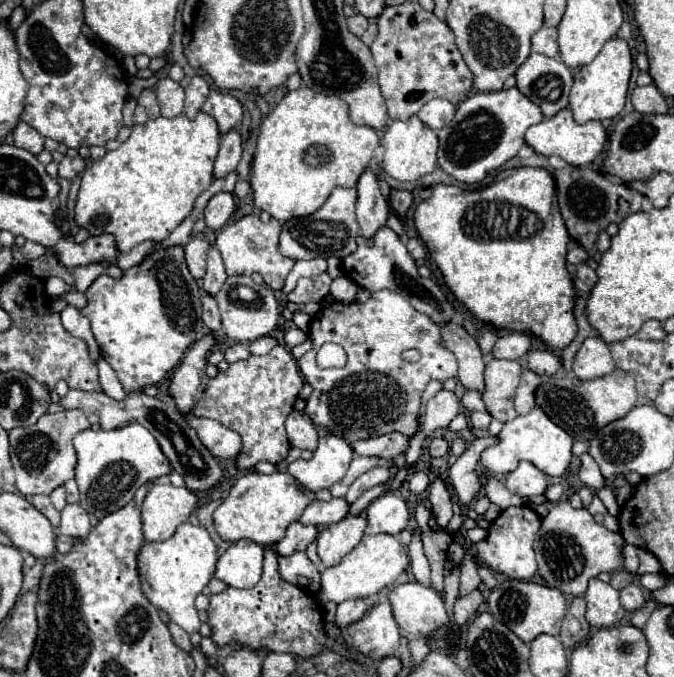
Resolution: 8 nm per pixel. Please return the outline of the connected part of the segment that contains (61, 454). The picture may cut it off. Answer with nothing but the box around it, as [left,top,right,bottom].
[9,410,91,496]

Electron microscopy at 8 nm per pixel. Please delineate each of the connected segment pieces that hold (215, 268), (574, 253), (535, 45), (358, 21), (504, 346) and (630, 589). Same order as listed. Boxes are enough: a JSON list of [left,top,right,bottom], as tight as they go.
[[203,246,227,294],[567,246,589,264],[531,26,559,58],[347,14,367,36],[491,332,533,360],[621,582,645,612]]

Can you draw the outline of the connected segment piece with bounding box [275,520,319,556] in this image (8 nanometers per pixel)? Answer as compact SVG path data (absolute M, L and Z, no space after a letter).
M299 520L291 522L287 526L285 538L275 544L277 554L279 556L289 556L289 554L293 554L297 550L307 550L307 546L317 540L317 534L319 534L317 526L305 526Z

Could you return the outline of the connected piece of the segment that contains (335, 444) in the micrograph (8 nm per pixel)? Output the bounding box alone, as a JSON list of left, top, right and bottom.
[287,434,355,492]

